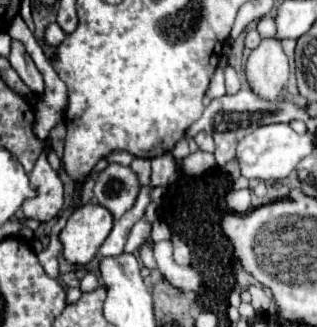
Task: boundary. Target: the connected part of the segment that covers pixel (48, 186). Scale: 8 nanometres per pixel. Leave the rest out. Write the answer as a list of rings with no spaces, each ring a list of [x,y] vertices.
[[[46,151],[38,157],[36,167],[30,173],[30,185],[36,191],[36,197],[22,203],[22,213],[26,219],[50,221],[64,207],[64,189],[58,173],[50,167]]]

